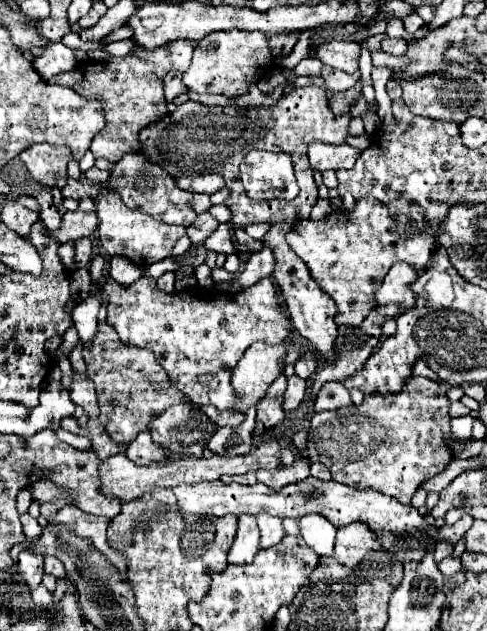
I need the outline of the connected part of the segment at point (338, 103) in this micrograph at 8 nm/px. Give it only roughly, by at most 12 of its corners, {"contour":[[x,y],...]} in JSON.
{"contour":[[356,83],[344,93],[334,93],[330,109],[334,115],[350,111],[354,97],[362,91]]}

